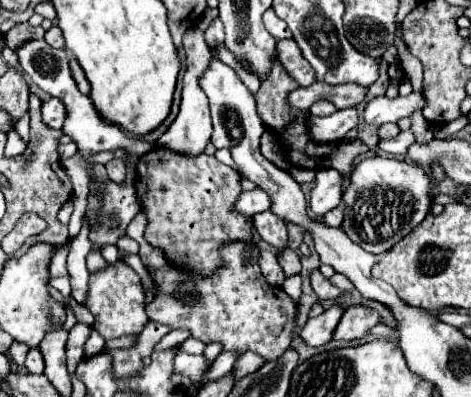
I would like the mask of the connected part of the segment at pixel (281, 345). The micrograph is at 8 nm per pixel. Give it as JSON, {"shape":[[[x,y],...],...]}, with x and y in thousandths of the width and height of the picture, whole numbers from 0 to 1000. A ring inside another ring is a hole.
{"shape":[[[310,615],[297,620],[297,650],[306,660],[306,670],[314,680],[323,680],[331,690],[335,720],[340,720],[340,741],[331,741],[331,751],[310,771],[310,791],[318,806],[327,811],[352,811],[365,826],[403,826],[408,846],[433,866],[446,861],[467,861],[476,872],[476,882],[505,882],[505,887],[544,887],[552,897],[561,897],[569,912],[573,907],[590,907],[616,872],[620,856],[620,831],[624,831],[624,801],[628,801],[628,771],[620,761],[620,751],[599,730],[599,725],[582,725],[573,720],[561,695],[552,695],[552,675],[548,675],[548,620],[527,620],[527,615],[484,615],[471,620],[471,655],[476,670],[450,695],[450,700],[408,700],[399,690],[391,690],[386,680],[374,680],[369,670],[357,670],[357,660],[348,660],[348,640],[340,640],[340,630],[323,630]],[[518,640],[535,640],[531,660],[518,665]]]}

